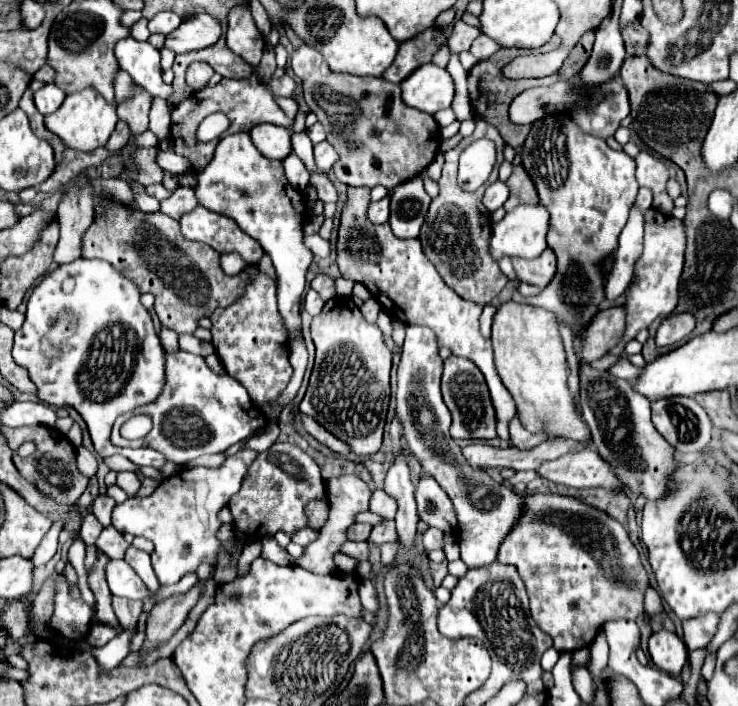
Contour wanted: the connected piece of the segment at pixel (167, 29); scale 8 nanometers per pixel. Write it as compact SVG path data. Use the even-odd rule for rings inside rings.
M167 11L167 13L159 13L149 21L149 31L151 33L161 33L161 35L169 35L173 29L177 29L181 23L181 17Z

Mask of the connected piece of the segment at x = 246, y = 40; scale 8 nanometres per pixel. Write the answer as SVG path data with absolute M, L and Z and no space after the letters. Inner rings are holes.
M235 7L229 15L229 25L227 25L227 47L245 59L249 65L257 65L263 55L265 39L257 31L251 11L247 7Z

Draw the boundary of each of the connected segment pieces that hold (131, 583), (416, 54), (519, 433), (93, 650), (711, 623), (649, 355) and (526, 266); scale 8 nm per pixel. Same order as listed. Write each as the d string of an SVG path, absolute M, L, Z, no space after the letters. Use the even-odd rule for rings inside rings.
M111 559L107 565L107 583L109 589L115 597L125 597L125 599L143 599L143 595L150 593L139 579L139 575L125 563L125 561L115 561Z
M429 27L423 33L407 39L399 45L399 53L393 65L383 73L383 77L391 83L401 83L407 79L415 69L425 63L433 61L433 55L439 51L441 45L447 43L447 31L441 27Z
M515 417L509 423L509 433L511 433L513 445L519 447L519 449L531 449L531 447L537 447L541 443L539 435L529 435L529 431L523 429L519 419L515 419Z
M123 631L123 635L117 635L111 639L105 647L89 647L89 653L95 657L99 663L101 671L111 671L115 669L129 653L129 639L135 631Z
M703 615L703 619L687 619L683 621L683 633L685 633L685 645L689 651L703 649L713 639L717 631L719 617L717 615Z
M651 327L649 331L651 331L651 339L643 345L643 351L641 351L641 353L643 353L643 357L645 357L647 361L653 361L657 355L661 355L661 353L673 349L673 347L657 347L657 345L655 345L655 331L657 331L657 327Z
M545 249L539 259L525 261L525 259L513 259L513 269L519 277L519 281L537 285L539 289L545 289L557 271L557 257L551 249Z

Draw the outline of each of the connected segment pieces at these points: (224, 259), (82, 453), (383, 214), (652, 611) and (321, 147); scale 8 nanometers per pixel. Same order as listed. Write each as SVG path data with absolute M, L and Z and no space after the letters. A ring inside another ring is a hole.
M227 253L221 255L221 269L227 271L227 275L239 275L243 271L243 259L239 259L239 255L235 253Z
M85 447L77 449L77 463L79 463L79 471L83 471L83 475L93 477L97 473L97 461L95 461L93 453L87 451Z
M385 197L377 203L371 203L367 209L367 219L371 225L387 223L387 219L389 219L389 197Z
M647 589L645 591L645 613L649 613L649 615L657 615L657 613L661 613L663 611L663 607L661 607L661 597L659 597L659 593L655 591L655 589Z
M323 141L323 143L315 145L315 163L321 171L329 173L331 167L335 165L335 161L337 161L337 151L329 141Z

